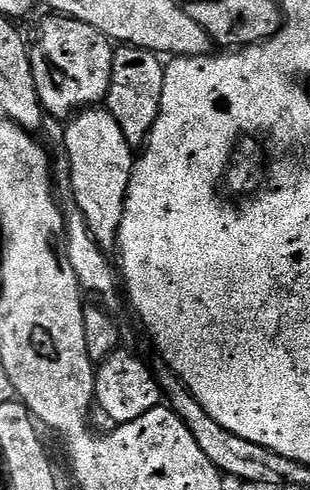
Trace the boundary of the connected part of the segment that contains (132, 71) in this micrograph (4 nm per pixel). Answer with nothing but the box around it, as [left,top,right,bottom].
[107,45,166,149]

